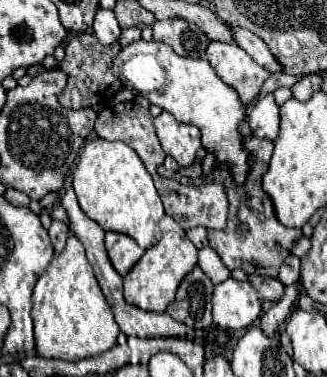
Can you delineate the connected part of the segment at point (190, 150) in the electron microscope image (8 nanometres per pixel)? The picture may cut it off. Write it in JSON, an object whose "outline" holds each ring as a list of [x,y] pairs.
{"outline":[[[162,111],[158,117],[154,117],[154,127],[164,153],[172,155],[180,167],[190,167],[196,151],[202,147],[200,131],[194,125],[176,121],[168,111]]]}

